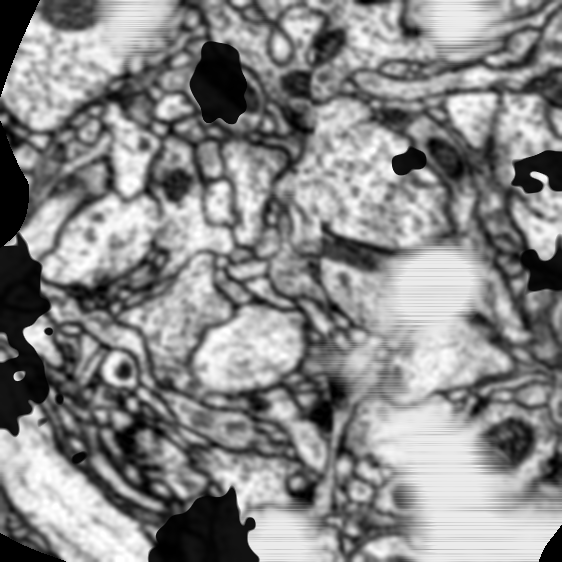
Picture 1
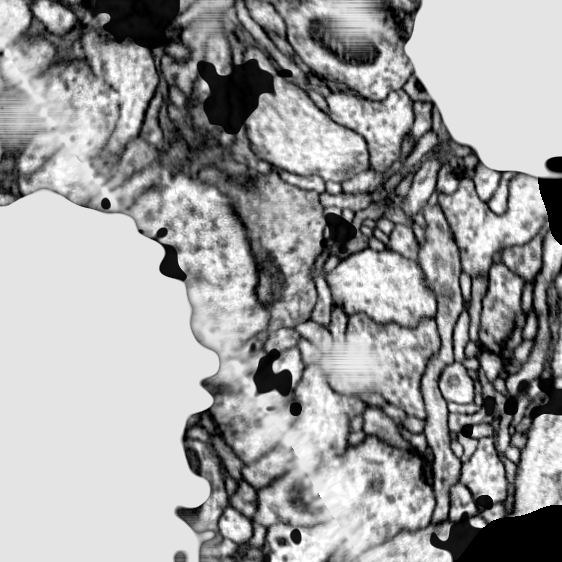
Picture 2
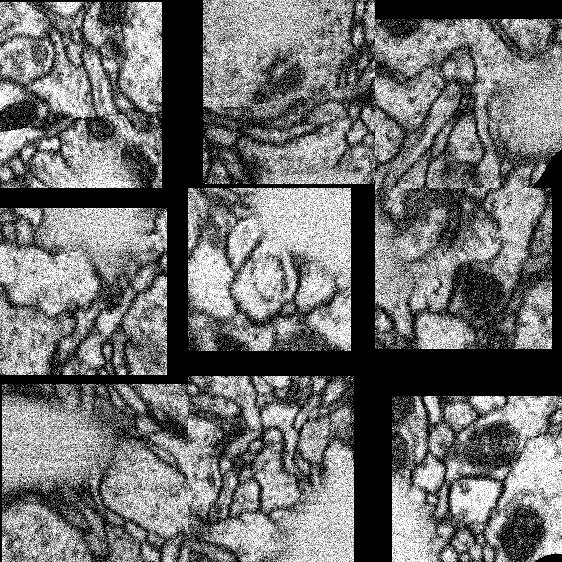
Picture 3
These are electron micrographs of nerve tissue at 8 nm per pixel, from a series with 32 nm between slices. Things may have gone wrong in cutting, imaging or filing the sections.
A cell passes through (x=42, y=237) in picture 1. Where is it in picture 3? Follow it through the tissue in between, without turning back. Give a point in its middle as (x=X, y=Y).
(x=254, y=538)

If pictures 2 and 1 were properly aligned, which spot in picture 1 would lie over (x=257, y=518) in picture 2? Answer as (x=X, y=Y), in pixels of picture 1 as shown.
(x=173, y=129)

